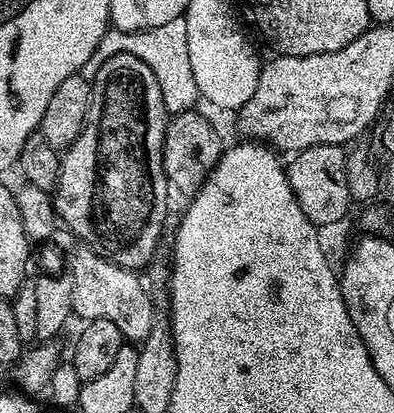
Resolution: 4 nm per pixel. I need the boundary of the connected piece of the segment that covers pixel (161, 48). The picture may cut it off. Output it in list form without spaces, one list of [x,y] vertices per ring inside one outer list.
[[[185,18],[173,19],[165,25],[143,31],[107,29],[100,45],[94,50],[93,62],[100,64],[108,57],[116,57],[116,53],[132,53],[132,57],[140,57],[140,61],[152,69],[160,85],[166,110],[171,116],[177,117],[185,111],[195,110],[194,102],[199,102],[200,96],[196,77],[192,77],[192,57],[188,57],[188,25]]]

